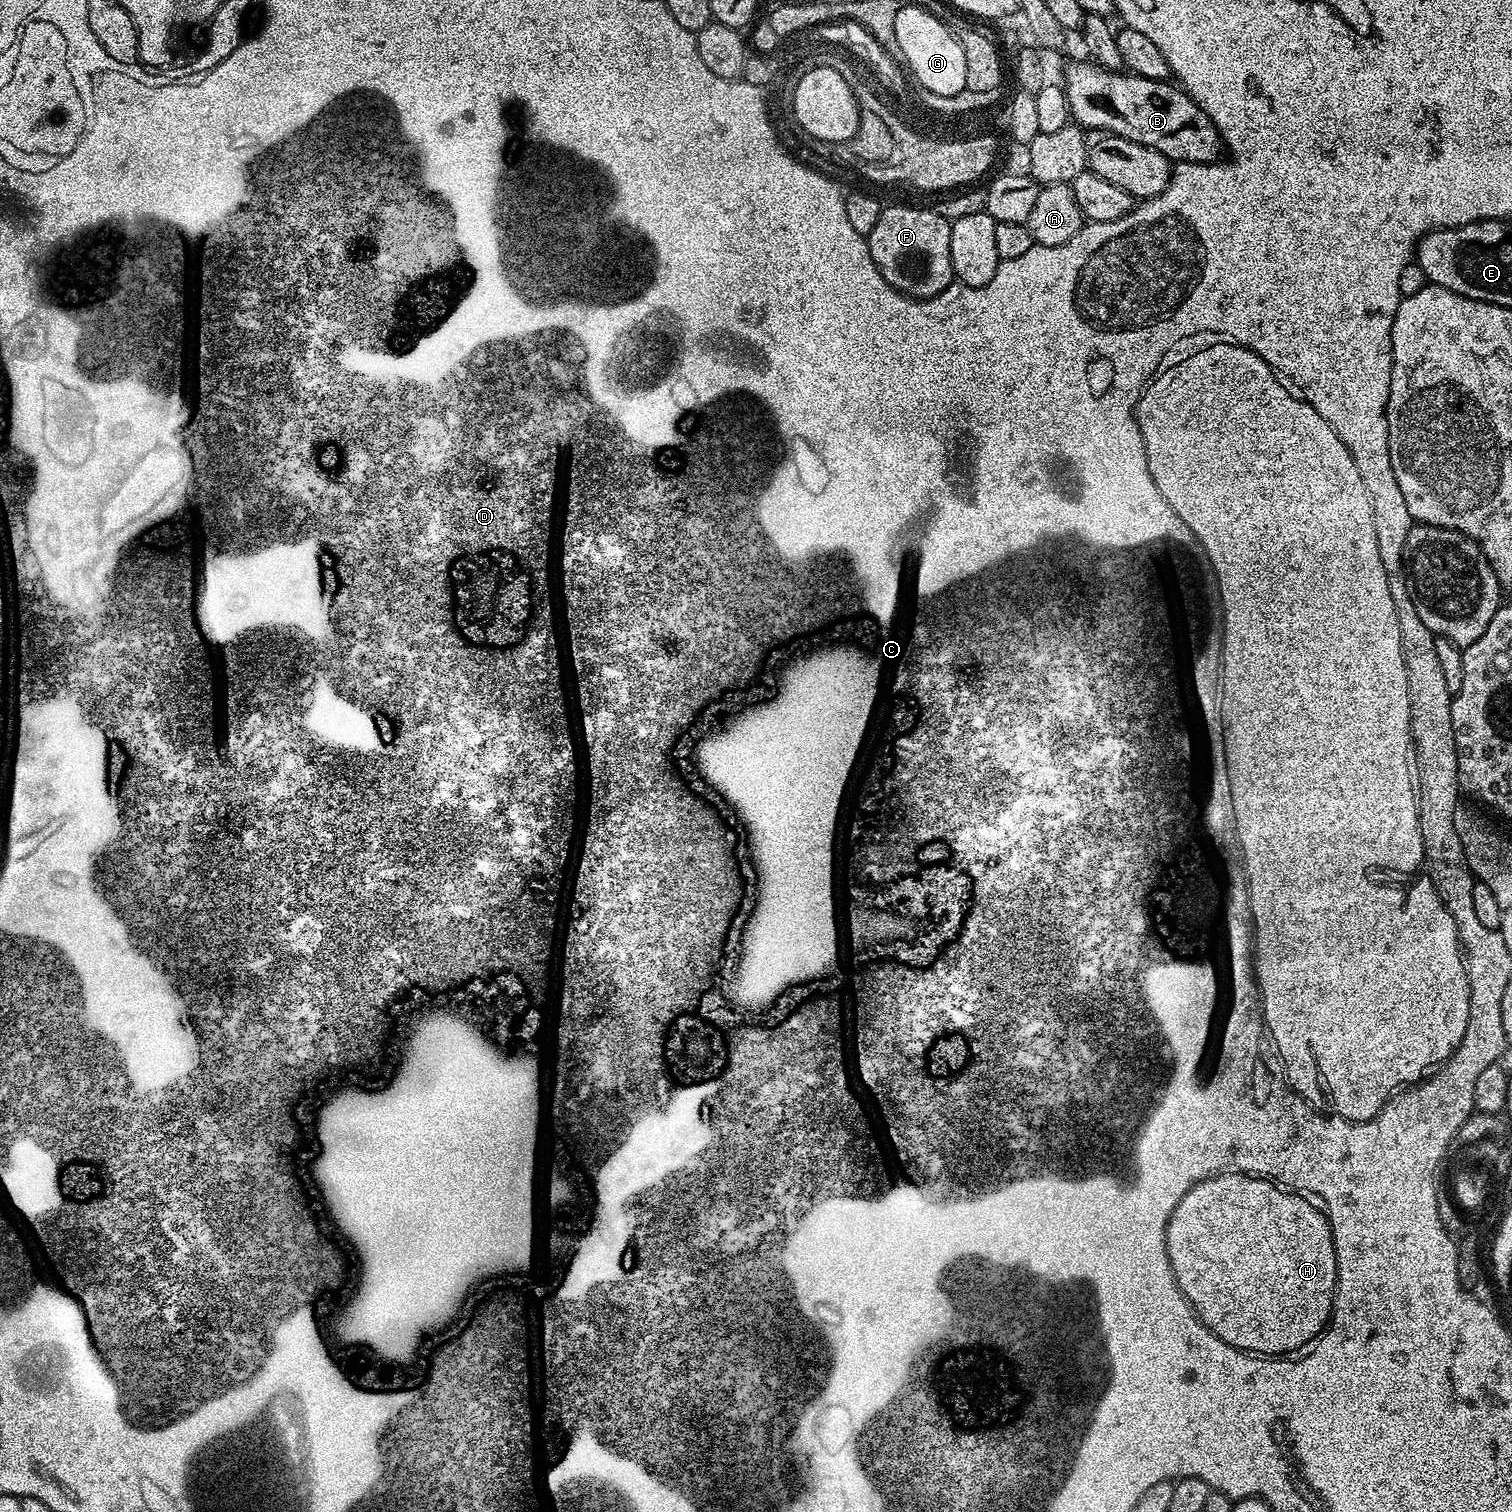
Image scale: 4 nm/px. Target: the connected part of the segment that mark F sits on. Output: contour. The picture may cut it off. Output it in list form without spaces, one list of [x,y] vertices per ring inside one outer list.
[[[928,206],[920,212],[885,207],[883,219],[866,237],[870,258],[874,258],[882,278],[886,278],[894,290],[913,300],[929,300],[946,290],[954,280],[950,262],[951,229],[951,223]]]

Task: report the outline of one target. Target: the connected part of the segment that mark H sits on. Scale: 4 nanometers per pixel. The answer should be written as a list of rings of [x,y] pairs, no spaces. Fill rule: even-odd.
[[[1230,1171],[1222,1172],[1220,1176],[1228,1180],[1228,1236],[1220,1226],[1224,1238],[1220,1238],[1220,1246],[1212,1248],[1210,1262],[1178,1264],[1178,1274],[1174,1274],[1176,1287],[1200,1321],[1219,1340],[1239,1352],[1267,1358],[1299,1353],[1313,1343],[1332,1319],[1336,1251],[1328,1217],[1311,1204],[1313,1201],[1307,1195],[1285,1190],[1263,1176]]]

